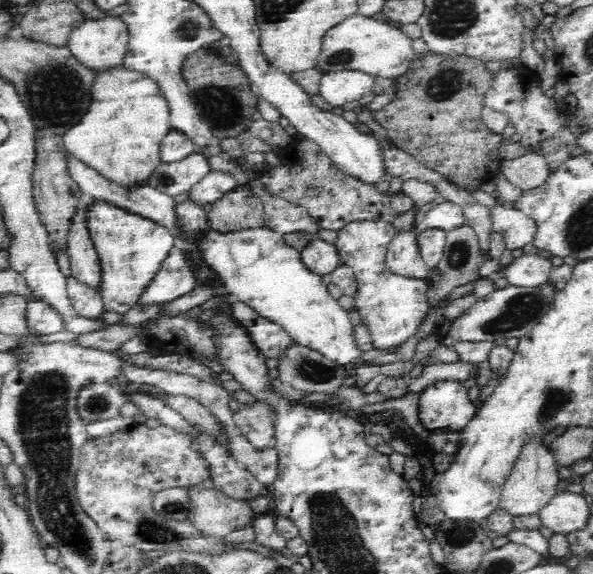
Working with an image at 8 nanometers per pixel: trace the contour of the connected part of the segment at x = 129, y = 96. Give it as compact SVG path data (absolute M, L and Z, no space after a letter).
M123 65L105 68L94 73L90 99L85 115L82 115L81 119L62 136L65 149L75 158L85 162L87 166L119 184L125 184L125 186L146 184L149 174L153 173L153 170L161 163L159 150L162 139L172 129L171 108L159 82L151 78L147 72L133 70Z

